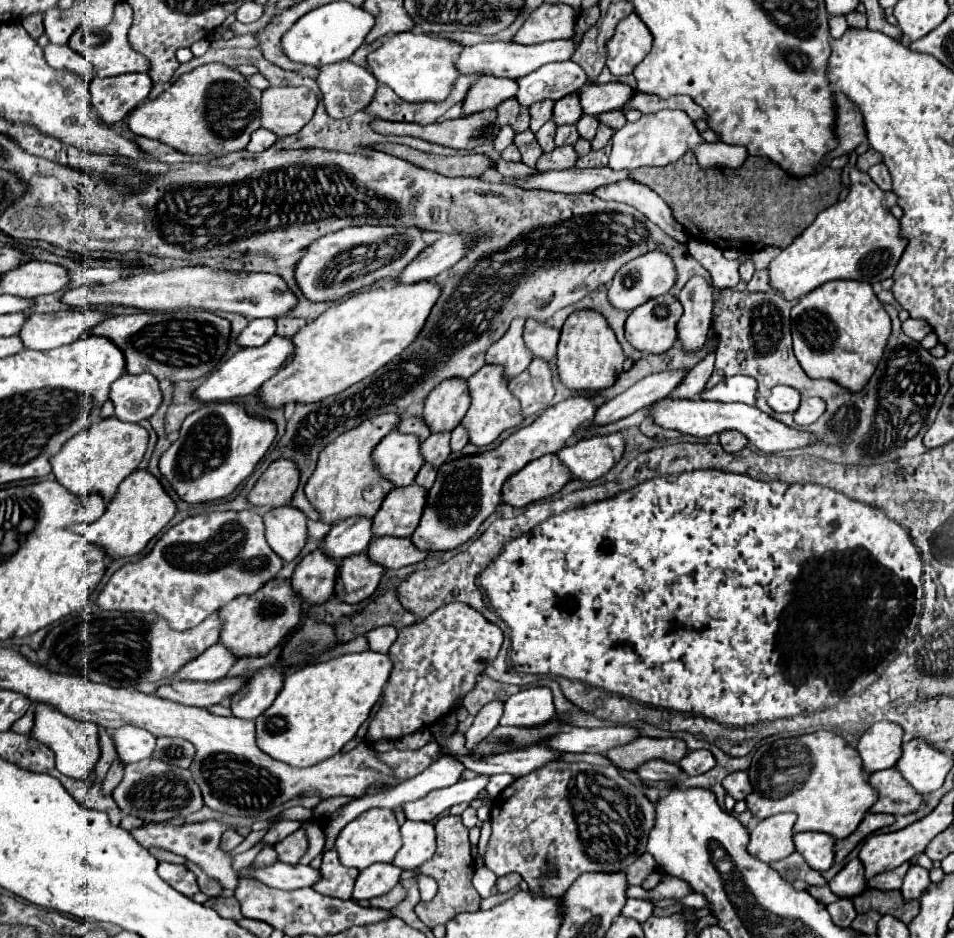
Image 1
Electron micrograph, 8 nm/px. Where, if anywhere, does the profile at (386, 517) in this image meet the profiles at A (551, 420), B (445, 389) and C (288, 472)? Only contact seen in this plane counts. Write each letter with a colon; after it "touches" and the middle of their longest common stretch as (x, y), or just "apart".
A: touches (421, 514)
B: apart
C: apart

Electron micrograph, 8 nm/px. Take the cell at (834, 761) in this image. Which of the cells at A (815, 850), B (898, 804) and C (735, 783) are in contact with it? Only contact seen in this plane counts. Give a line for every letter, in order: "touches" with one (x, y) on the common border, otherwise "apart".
A: touches (819, 831)
B: touches (875, 789)
C: touches (750, 784)

